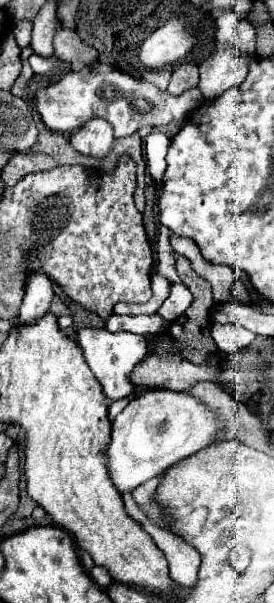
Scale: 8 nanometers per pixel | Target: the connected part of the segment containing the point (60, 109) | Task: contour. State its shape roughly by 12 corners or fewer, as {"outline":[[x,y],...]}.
{"outline":[[109,64],[83,66],[39,90],[47,128],[99,116],[114,137],[161,128],[199,106]]}

